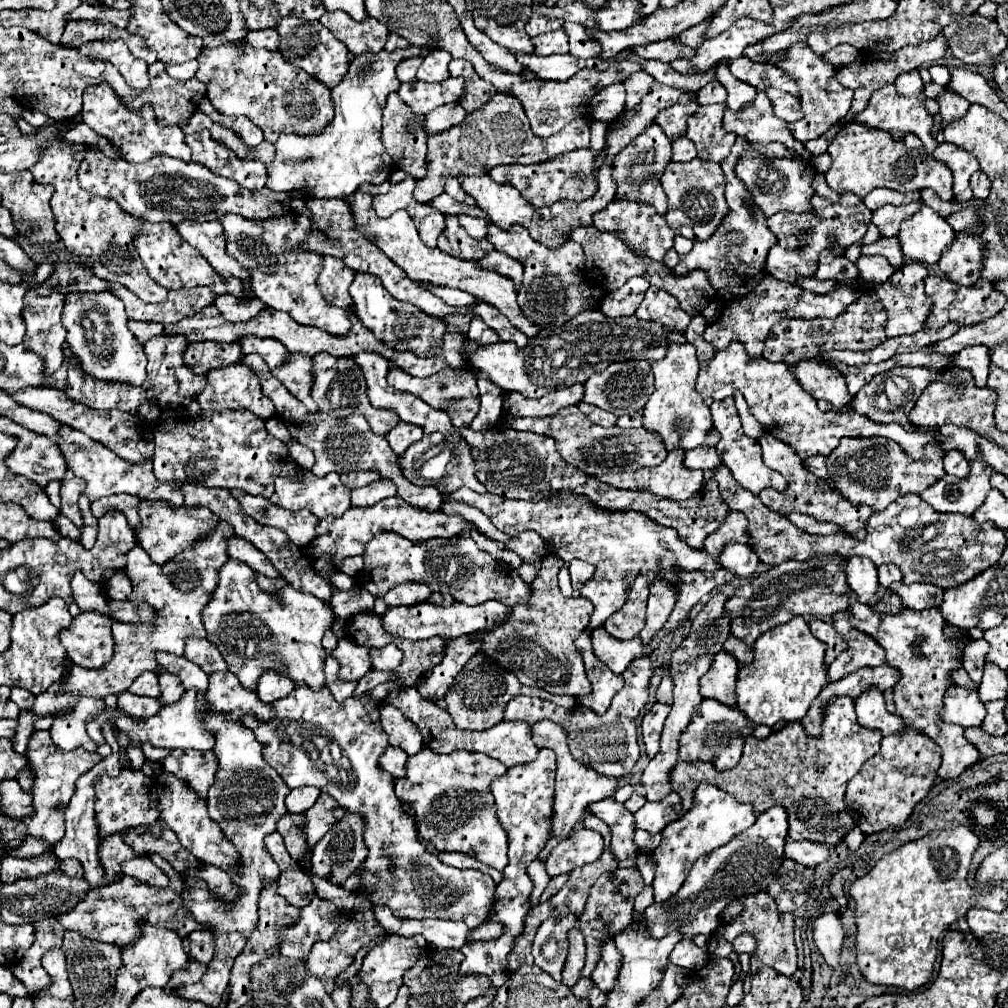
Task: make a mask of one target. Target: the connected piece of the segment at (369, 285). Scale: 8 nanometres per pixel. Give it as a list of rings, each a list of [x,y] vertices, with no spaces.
[[[355,273],[355,281],[349,287],[349,293],[353,297],[355,315],[359,317],[363,327],[375,333],[379,341],[383,341],[395,351],[411,351],[417,357],[435,357],[439,353],[441,337],[445,335],[445,323],[441,319],[433,319],[415,305],[401,303],[389,297],[381,281],[377,281],[377,277],[367,273]]]

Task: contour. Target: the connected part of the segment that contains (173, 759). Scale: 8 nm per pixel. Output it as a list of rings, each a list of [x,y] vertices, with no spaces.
[[[175,749],[163,759],[163,769],[183,779],[201,799],[207,799],[217,773],[217,757],[213,751]]]

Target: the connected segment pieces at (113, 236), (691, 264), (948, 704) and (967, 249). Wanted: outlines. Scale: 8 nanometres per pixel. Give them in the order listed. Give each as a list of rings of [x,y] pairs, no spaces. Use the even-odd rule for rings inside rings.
[[[65,139],[49,141],[49,145],[45,145],[45,153],[41,155],[41,159],[29,169],[37,183],[49,183],[55,187],[51,207],[59,227],[57,233],[61,235],[71,255],[91,261],[93,273],[97,277],[111,283],[125,285],[147,303],[161,303],[167,297],[167,289],[157,285],[149,277],[143,261],[139,259],[139,255],[135,255],[135,247],[133,247],[133,235],[139,231],[141,219],[125,213],[117,205],[117,201],[95,197],[79,187],[77,167],[79,167],[79,161],[85,157],[85,151],[87,151],[87,145],[77,145]]]
[[[737,137],[733,149],[731,149],[731,155],[721,163],[723,173],[727,177],[725,197],[727,197],[729,213],[725,215],[721,225],[715,229],[713,237],[709,237],[707,241],[695,241],[693,249],[685,257],[681,257],[677,267],[673,269],[673,275],[687,275],[691,271],[705,271],[709,277],[709,283],[713,285],[717,295],[723,297],[725,301],[747,297],[755,289],[755,285],[767,275],[765,257],[769,255],[769,249],[777,243],[777,237],[769,231],[769,227],[765,223],[765,215],[761,213],[761,209],[757,209],[757,205],[753,205],[753,201],[749,201],[751,193],[745,189],[745,185],[741,185],[741,181],[733,173],[733,167],[737,163],[739,153],[747,147],[757,149],[759,153],[763,153],[769,159],[775,159],[775,157],[799,159],[797,153],[789,153],[789,149],[785,149],[785,145],[781,145],[781,143],[753,145],[753,143],[747,143],[743,137]]]
[[[953,685],[943,697],[941,719],[961,727],[979,727],[985,719],[985,705],[979,701],[977,691]]]
[[[959,233],[953,245],[949,245],[941,255],[939,269],[953,283],[973,285],[981,277],[981,261],[983,261],[981,237]]]

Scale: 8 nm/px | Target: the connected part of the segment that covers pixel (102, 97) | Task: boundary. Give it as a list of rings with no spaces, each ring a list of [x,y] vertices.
[[[107,83],[85,89],[81,117],[93,131],[97,131],[101,137],[107,137],[117,147],[117,157],[125,157],[125,161],[143,163],[153,155],[169,155],[169,157],[177,157],[183,161],[191,159],[189,147],[183,143],[185,133],[179,127],[165,129],[157,125],[153,117],[153,109],[149,105],[145,105],[141,113],[129,111]]]

